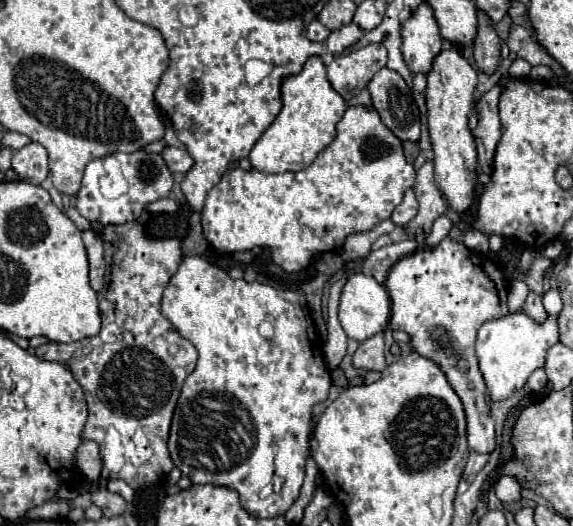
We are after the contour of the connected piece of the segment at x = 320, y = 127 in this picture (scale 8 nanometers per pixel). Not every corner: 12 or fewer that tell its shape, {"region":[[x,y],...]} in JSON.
{"region":[[310,57],[250,151],[262,173],[302,171],[346,109]]}

